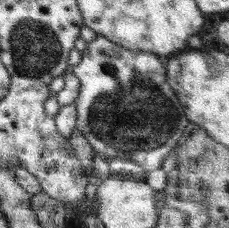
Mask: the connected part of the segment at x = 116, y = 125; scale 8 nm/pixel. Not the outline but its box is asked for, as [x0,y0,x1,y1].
[74,34,189,172]

